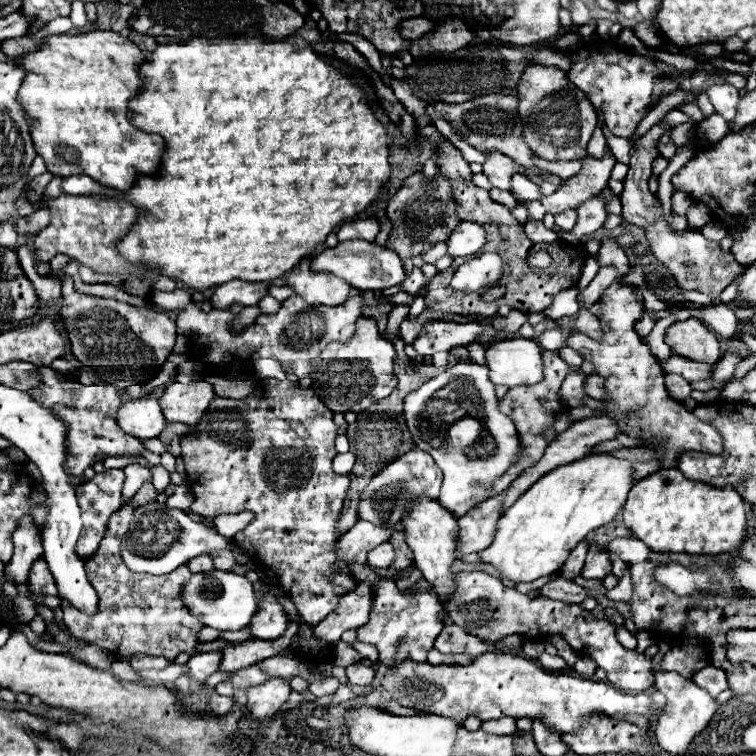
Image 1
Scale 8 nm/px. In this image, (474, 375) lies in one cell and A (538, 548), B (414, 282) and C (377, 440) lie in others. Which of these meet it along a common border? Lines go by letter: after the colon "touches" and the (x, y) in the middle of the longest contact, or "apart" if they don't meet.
A: apart
B: apart
C: touches (409, 430)

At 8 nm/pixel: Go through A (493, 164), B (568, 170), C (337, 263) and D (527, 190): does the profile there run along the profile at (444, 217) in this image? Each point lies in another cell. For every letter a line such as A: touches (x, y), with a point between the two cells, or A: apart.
A: apart
B: apart
C: touches (394, 252)
D: apart

